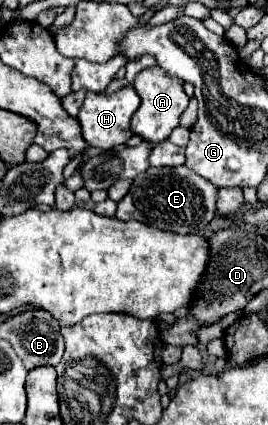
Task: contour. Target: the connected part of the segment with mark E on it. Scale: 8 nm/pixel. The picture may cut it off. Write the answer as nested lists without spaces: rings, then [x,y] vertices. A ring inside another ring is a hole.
[[[187,166],[175,168],[149,168],[147,172],[133,178],[131,190],[123,200],[117,202],[115,218],[127,222],[137,220],[147,226],[155,226],[165,232],[175,234],[195,234],[207,228],[207,224],[215,218],[215,202],[217,188],[203,180],[199,174],[191,172]]]

